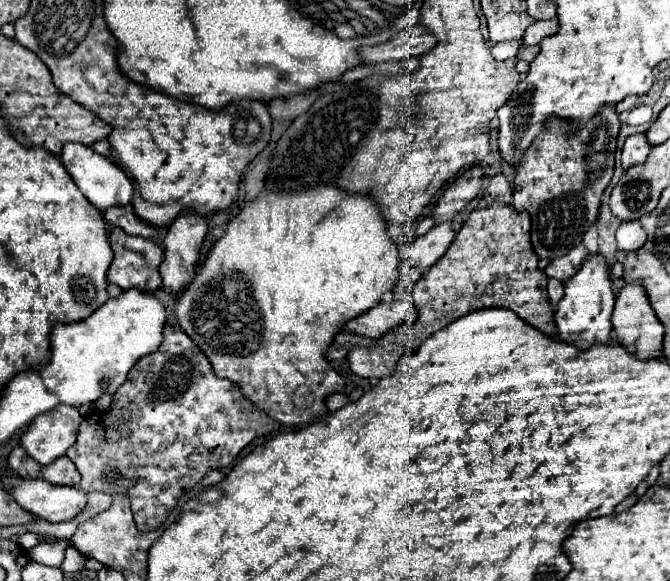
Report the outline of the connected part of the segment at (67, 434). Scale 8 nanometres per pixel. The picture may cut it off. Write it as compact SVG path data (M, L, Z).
M60 404L48 414L38 416L22 434L24 450L42 466L54 462L76 442L82 416L78 408Z

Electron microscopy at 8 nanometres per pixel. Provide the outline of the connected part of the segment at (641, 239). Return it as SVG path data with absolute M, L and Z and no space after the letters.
M622 222L618 232L616 232L616 242L618 242L618 250L634 250L640 248L646 242L646 234L640 228L640 222Z

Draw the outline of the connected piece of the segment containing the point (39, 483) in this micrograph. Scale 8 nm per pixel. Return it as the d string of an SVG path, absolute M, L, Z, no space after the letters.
M10 478L12 498L28 512L48 522L72 520L86 506L86 494L70 486L54 486L44 478Z

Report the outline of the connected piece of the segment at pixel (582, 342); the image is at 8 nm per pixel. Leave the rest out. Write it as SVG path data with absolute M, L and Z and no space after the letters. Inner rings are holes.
M588 254L584 262L580 264L580 270L568 278L564 284L564 296L558 302L558 308L554 312L554 322L558 328L558 338L564 342L578 344L580 348L588 348L594 342L608 342L612 340L612 308L614 308L614 292L612 292L612 280L610 270L602 254Z

